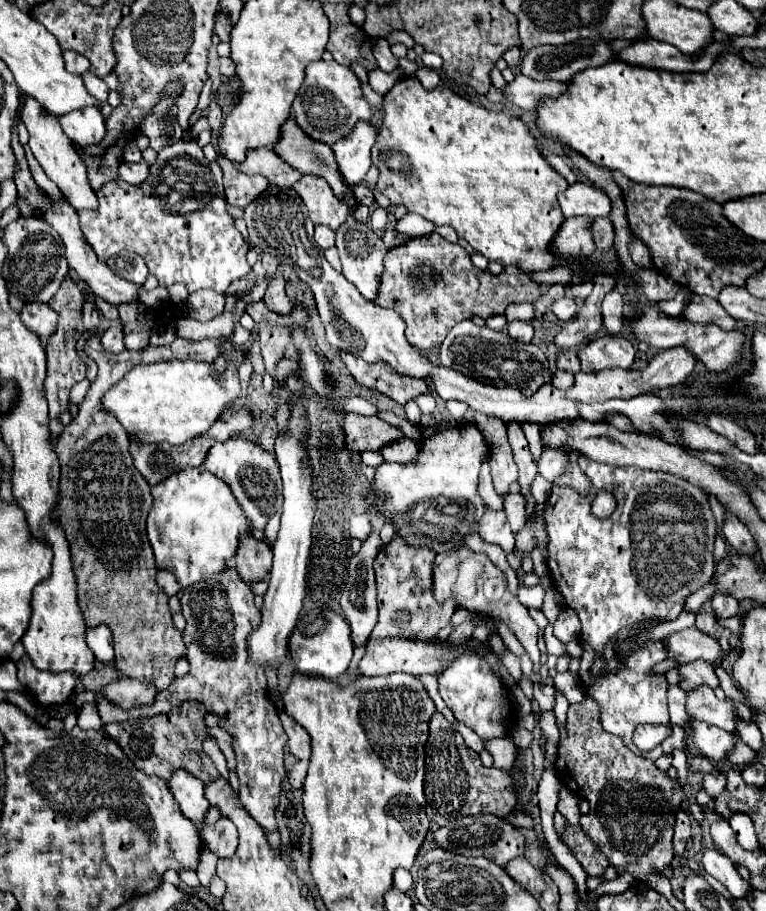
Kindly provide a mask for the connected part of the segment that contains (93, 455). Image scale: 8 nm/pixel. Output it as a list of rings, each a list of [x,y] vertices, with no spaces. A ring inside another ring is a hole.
[[[93,333],[83,345],[83,351],[99,365],[99,375],[85,401],[79,405],[77,417],[63,429],[55,447],[61,461],[57,517],[69,539],[81,609],[125,609],[125,635],[123,645],[117,647],[117,669],[125,671],[125,677],[153,683],[157,691],[171,685],[175,679],[175,663],[185,655],[185,649],[181,631],[177,631],[171,621],[167,605],[169,597],[155,583],[155,557],[145,535],[145,517],[153,501],[151,487],[133,467],[127,451],[127,431],[115,421],[115,417],[103,411],[101,397],[137,365],[173,359],[209,363],[219,355],[223,343],[233,343],[233,339],[187,341],[177,337],[169,345],[149,345],[143,351],[125,349],[121,355],[113,355],[101,347],[97,333]]]

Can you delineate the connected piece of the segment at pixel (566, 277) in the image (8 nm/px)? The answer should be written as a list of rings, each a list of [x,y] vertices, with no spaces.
[[[559,265],[555,269],[547,269],[547,271],[539,271],[539,273],[531,273],[531,279],[533,281],[539,281],[539,283],[569,283],[571,277],[573,277],[573,267],[567,269],[567,265]]]

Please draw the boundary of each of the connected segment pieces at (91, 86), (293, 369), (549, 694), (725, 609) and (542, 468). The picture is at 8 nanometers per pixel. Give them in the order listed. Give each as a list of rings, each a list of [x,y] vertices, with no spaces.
[[[91,71],[83,73],[81,75],[83,83],[85,83],[85,89],[97,99],[97,101],[107,101],[107,95],[109,95],[109,87],[103,83],[103,79],[95,77]]]
[[[282,357],[277,363],[276,373],[275,373],[275,381],[279,385],[283,385],[285,379],[289,377],[292,373],[297,373],[299,371],[299,361],[293,361],[293,359],[285,359]]]
[[[535,683],[533,699],[539,703],[541,711],[551,711],[555,705],[555,689],[545,683]]]
[[[717,593],[711,599],[711,605],[713,605],[713,611],[715,611],[717,619],[735,617],[737,615],[737,607],[739,607],[739,603],[731,595],[725,595],[725,593]]]
[[[543,451],[543,455],[537,461],[537,471],[547,481],[553,481],[563,473],[567,463],[569,463],[569,457],[563,451]]]

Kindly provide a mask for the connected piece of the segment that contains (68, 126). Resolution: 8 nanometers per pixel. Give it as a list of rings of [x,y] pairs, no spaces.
[[[83,107],[59,117],[61,129],[75,145],[99,143],[105,135],[105,119],[97,107]]]

